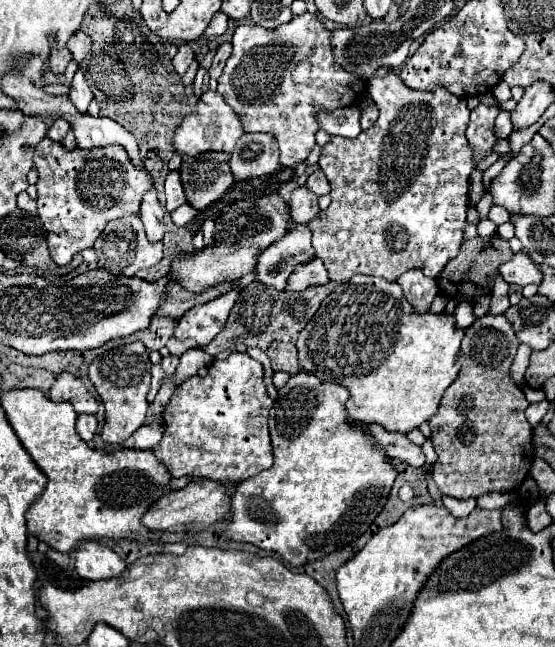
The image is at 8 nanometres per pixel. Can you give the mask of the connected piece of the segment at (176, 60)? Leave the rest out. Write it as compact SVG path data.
M183 43L183 45L179 47L179 51L177 51L177 55L173 57L173 67L175 67L175 71L183 77L183 75L187 73L189 65L193 63L193 59L195 59L195 53L193 53L191 45L189 45L189 43Z

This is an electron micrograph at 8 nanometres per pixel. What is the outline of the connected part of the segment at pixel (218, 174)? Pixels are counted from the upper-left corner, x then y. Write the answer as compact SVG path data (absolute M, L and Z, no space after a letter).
M211 151L199 153L195 157L183 155L179 171L189 205L195 209L205 209L231 187L233 175L227 159L227 153Z

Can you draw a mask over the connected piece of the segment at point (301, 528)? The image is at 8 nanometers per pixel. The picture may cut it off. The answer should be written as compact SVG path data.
M297 373L287 381L269 411L275 463L269 471L261 471L237 483L231 495L231 511L223 517L225 529L217 533L219 537L253 543L261 549L279 553L291 567L303 567L343 549L369 529L385 505L397 471L389 465L389 457L375 449L363 431L353 431L349 427L351 419L345 413L347 397L349 391L343 385L323 383L311 373Z

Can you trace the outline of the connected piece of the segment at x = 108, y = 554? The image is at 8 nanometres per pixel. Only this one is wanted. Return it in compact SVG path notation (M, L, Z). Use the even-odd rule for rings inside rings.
M97 541L81 543L75 557L77 557L79 577L89 579L89 581L113 579L113 577L119 577L127 569L127 563L117 553L113 553L109 547Z

